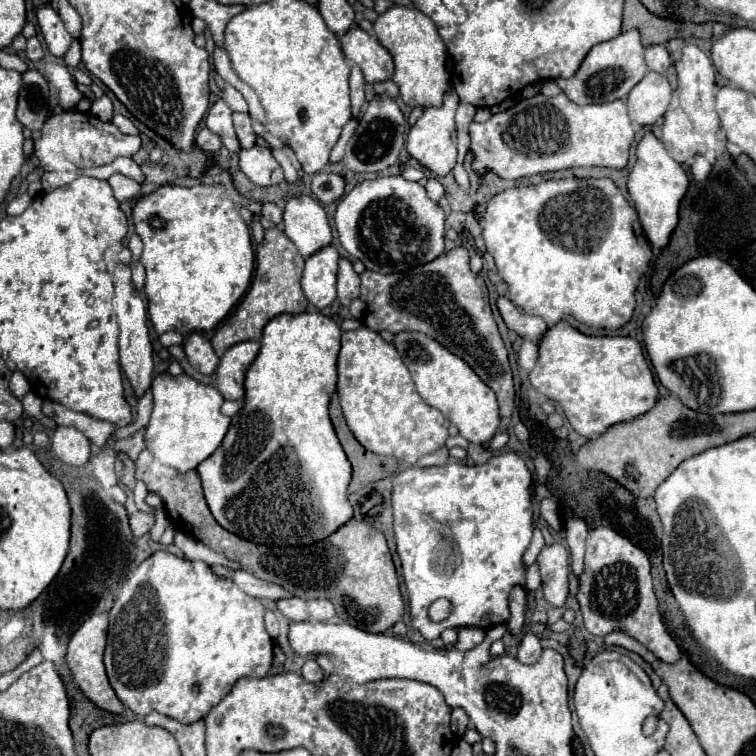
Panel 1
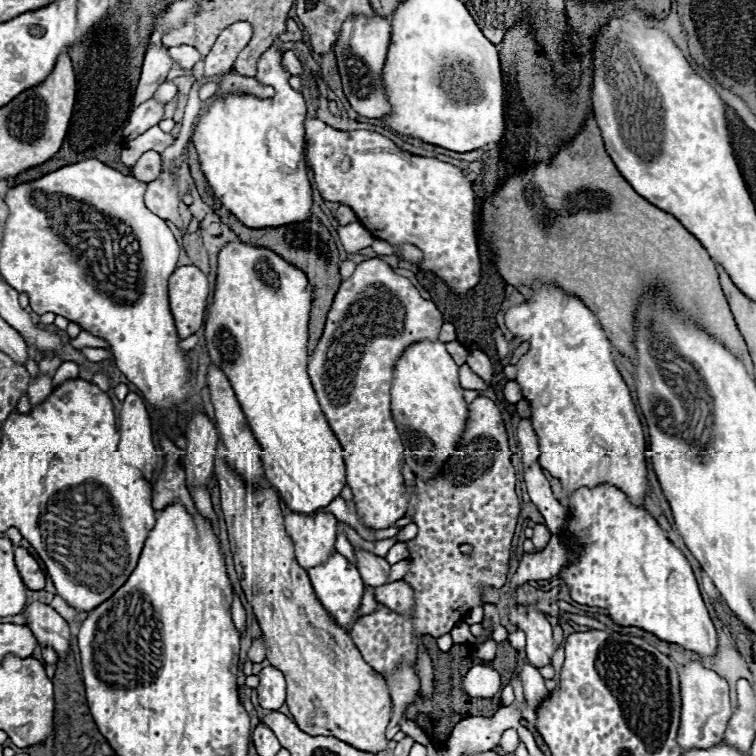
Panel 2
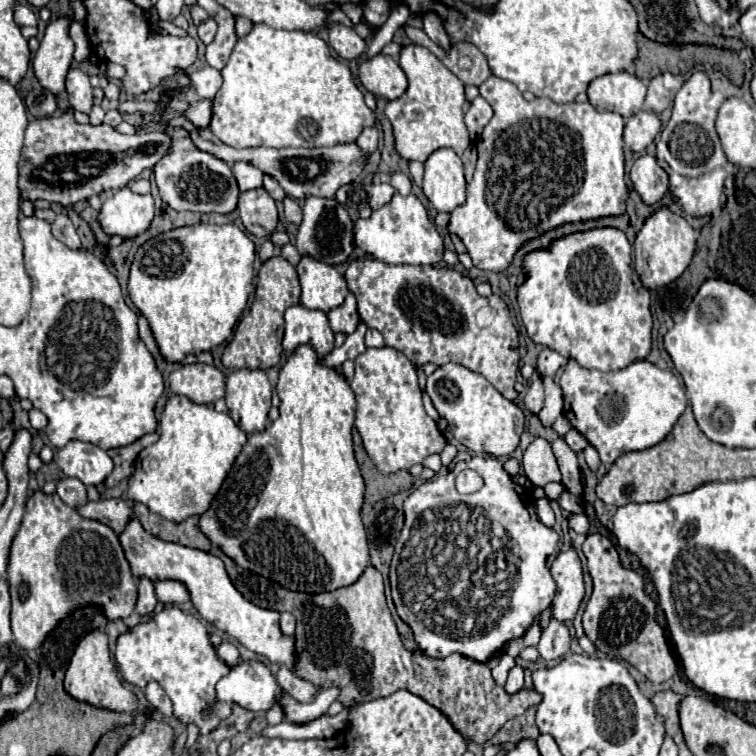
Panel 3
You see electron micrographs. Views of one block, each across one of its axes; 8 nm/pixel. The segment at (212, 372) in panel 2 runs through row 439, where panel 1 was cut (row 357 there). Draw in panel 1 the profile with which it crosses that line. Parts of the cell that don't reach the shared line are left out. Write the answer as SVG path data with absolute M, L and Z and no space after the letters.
M244 340L244 342L230 346L224 352L216 368L216 382L214 382L214 386L220 390L224 398L232 398L232 400L242 398L244 374L250 362L254 360L254 356L258 354L258 350L260 350L258 340Z

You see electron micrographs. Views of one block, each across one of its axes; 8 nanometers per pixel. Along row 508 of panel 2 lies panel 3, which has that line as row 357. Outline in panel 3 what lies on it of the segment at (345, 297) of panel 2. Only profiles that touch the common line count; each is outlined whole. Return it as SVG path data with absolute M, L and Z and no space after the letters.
M388 346L368 348L354 364L356 372L350 388L358 402L356 428L376 468L382 474L394 474L422 464L430 454L440 454L446 446L446 438L422 406L422 390L414 364L402 352Z

